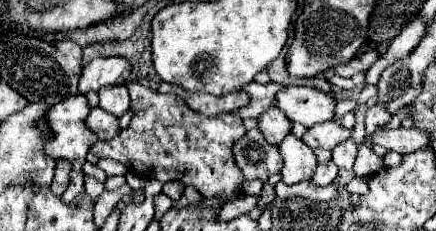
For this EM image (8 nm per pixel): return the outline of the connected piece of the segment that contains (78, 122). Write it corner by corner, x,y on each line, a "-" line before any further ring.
78,92
74,98
66,98
66,100
62,100
60,104
52,106
52,110
44,116
44,120
38,122
40,128
48,128
48,130
52,132
52,136
50,136
50,140
48,140
48,144
46,144
46,154
48,154
50,158
54,158
54,160
66,160
66,162
70,162
70,166
72,166
72,170
74,170
74,174
70,174
70,176
72,176
72,178
70,178
70,186
68,186
66,192
62,194
62,200
64,200
66,204
70,204
70,206
74,204
74,198
84,190
82,166
84,166
84,162
86,162
86,154
88,154
90,146
98,140
98,136
86,126
86,116
88,116
88,112
90,112
88,100
86,100
84,94

